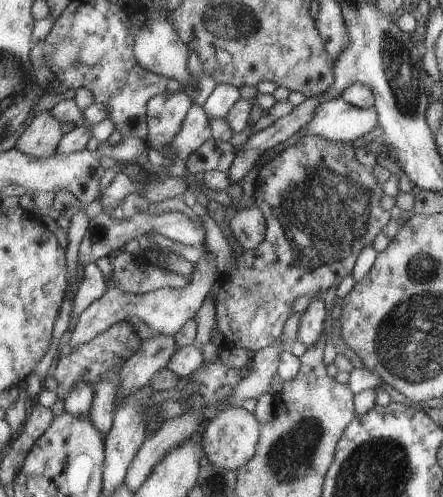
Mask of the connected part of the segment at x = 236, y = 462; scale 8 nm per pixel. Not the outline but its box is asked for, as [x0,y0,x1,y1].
[202,406,263,471]

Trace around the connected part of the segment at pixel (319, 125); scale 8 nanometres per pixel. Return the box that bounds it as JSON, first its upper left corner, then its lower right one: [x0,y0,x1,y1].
[297,97,379,142]

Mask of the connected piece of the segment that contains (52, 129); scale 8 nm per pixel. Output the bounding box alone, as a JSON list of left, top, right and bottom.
[16,110,64,158]

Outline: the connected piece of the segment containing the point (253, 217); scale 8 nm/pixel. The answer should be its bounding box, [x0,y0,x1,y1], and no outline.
[231,203,267,251]

